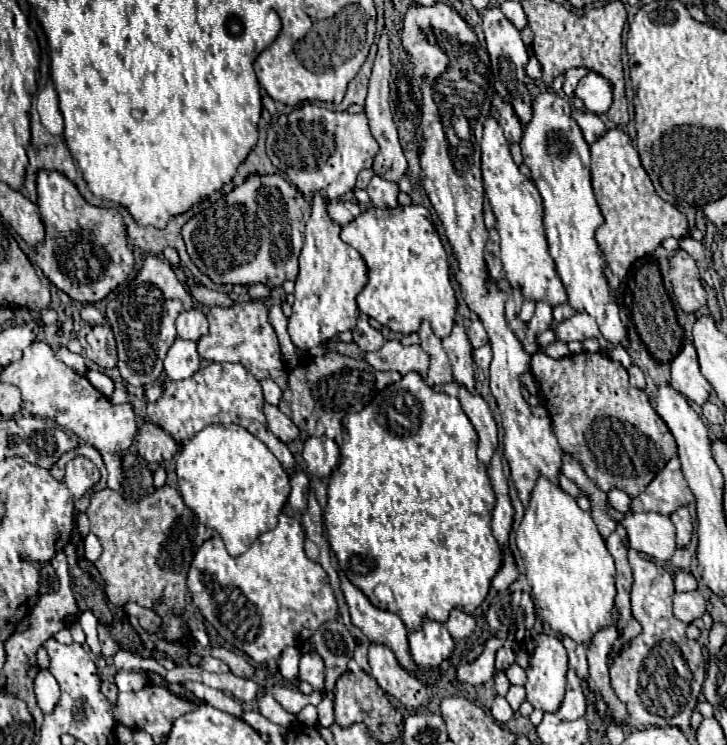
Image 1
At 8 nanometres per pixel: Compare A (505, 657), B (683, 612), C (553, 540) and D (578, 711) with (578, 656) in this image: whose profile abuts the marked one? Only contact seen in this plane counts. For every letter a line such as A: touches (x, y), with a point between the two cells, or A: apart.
A: apart
B: apart
C: touches (573, 639)
D: touches (576, 673)

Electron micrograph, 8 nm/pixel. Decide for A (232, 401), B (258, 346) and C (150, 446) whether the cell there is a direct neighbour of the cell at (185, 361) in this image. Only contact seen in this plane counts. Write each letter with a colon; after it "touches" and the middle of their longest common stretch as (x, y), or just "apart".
A: touches (186, 377)
B: touches (198, 352)
C: apart

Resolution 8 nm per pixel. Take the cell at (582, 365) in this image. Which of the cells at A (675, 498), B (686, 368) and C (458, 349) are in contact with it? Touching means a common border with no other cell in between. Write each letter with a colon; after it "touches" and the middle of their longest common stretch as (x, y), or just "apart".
A: touches (654, 477)
B: apart
C: apart

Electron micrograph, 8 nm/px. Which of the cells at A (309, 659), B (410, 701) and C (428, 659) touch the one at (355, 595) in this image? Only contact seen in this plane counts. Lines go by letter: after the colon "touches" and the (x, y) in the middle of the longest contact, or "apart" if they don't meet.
A: apart
B: touches (393, 653)
C: touches (409, 652)

